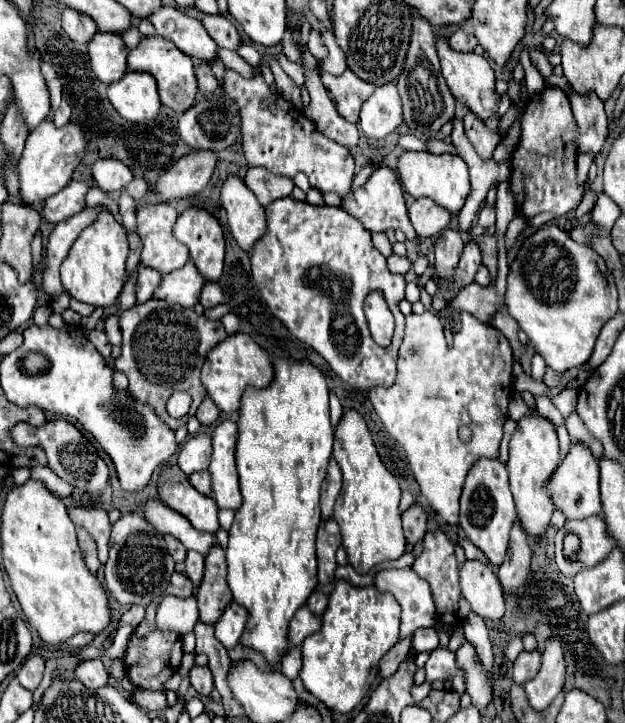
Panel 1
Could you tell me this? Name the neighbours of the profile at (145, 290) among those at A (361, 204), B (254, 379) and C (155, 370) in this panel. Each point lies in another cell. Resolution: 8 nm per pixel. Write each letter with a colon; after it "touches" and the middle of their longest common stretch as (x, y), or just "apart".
A: apart
B: apart
C: touches (145, 301)

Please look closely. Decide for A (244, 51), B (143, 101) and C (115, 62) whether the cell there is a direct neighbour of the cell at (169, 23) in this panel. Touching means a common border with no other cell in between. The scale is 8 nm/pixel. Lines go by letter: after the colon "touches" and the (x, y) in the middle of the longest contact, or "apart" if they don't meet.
A: apart
B: apart
C: apart

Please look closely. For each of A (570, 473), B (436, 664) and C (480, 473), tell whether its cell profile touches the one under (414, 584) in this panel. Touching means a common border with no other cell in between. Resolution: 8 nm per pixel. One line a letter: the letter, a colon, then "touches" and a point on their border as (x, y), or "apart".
A: apart
B: apart
C: apart

